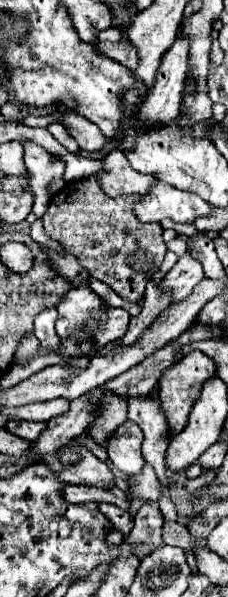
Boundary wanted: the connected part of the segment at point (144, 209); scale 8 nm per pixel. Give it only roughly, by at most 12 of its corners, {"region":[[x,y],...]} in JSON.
{"region":[[158,182],[134,206],[140,222],[192,224],[212,212],[198,194]]}

